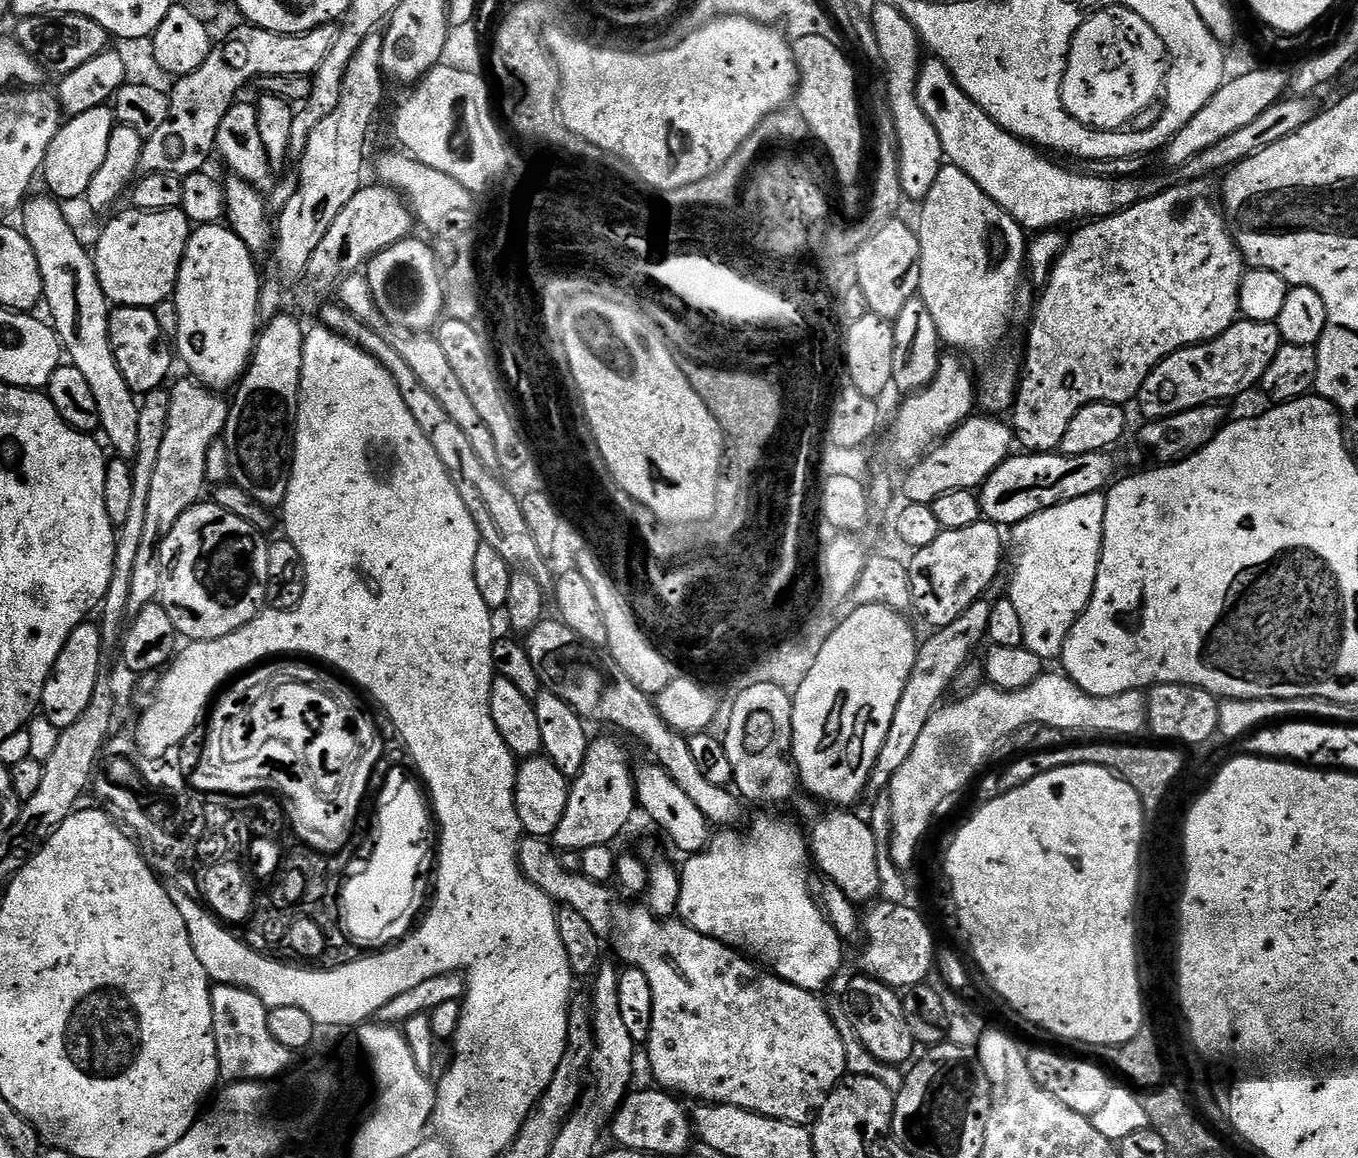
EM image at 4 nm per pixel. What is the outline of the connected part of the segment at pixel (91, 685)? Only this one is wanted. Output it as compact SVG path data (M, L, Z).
M85 622L78 625L66 638L66 646L62 646L62 654L58 654L58 662L54 662L54 670L44 687L40 699L43 719L63 730L74 726L78 718L82 718L82 710L90 706L90 698L94 698L96 683L102 679L100 672L100 652L105 651L104 640L100 636L100 629L95 623Z

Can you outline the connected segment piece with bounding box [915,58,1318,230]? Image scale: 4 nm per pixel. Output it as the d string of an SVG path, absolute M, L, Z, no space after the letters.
M928 58L921 63L920 78L916 84L918 100L926 118L938 130L947 163L958 166L989 198L1002 206L1025 230L1056 230L1075 216L1084 218L1103 218L1115 212L1134 206L1139 200L1149 200L1162 194L1176 184L1188 184L1192 180L1212 177L1214 172L1225 173L1236 167L1240 161L1250 158L1258 150L1294 134L1302 126L1311 122L1318 108L1308 98L1285 98L1279 100L1270 110L1262 110L1250 126L1242 126L1235 134L1222 138L1222 142L1202 150L1190 162L1171 169L1169 176L1150 176L1143 178L1096 177L1087 171L1071 172L1051 160L1039 147L1029 141L1012 136L1005 128L998 126L962 90L962 86L952 76L952 71L941 60Z

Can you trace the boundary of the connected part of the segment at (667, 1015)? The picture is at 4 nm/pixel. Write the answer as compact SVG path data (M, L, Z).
M525 835L521 839L520 849L518 850L518 860L522 874L534 886L538 886L543 892L551 898L557 905L567 905L582 914L590 922L590 926L601 938L609 936L612 939L612 948L625 961L627 967L642 970L642 974L646 974L646 978L650 982L650 994L654 994L654 1022L650 1030L650 1038L646 1045L648 1051L648 1060L652 1063L652 1076L657 1085L661 1089L667 1090L673 1094L681 1094L685 1092L688 1096L693 1096L693 1101L707 1102L710 1104L729 1104L730 1106L738 1106L745 1108L751 1112L757 1112L763 1116L770 1118L778 1118L786 1122L794 1122L795 1124L811 1125L814 1120L814 1113L817 1111L818 1105L827 1100L828 1093L845 1079L848 1068L848 1048L846 1040L839 1036L838 1030L835 1028L834 1022L828 1013L828 1005L821 997L814 992L807 992L798 986L794 986L790 981L786 981L775 972L765 970L759 963L753 962L747 955L741 954L730 945L723 944L722 941L715 940L712 936L702 934L698 930L694 930L683 920L679 918L661 918L655 916L651 909L640 904L627 904L624 900L616 897L617 889L608 884L599 884L590 878L586 878L583 874L575 874L571 876L568 873L566 865L560 861L561 853L547 839L537 838L535 836Z

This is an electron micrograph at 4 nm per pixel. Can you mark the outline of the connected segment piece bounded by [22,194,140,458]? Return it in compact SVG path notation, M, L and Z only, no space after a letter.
M29 195L22 205L24 224L22 231L38 258L38 270L42 274L43 303L48 303L51 323L60 339L63 355L73 368L86 377L98 405L99 431L108 439L107 447L113 448L120 458L135 457L138 450L138 403L137 393L122 378L118 362L114 362L114 350L110 346L110 301L98 282L96 261L93 253L84 248L67 224L61 201L51 195Z

